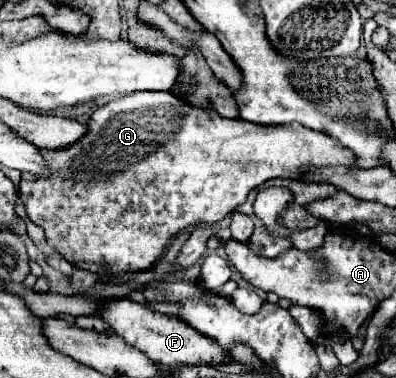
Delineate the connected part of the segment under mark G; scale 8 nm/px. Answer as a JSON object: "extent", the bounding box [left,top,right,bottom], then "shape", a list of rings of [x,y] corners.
{"extent":[18,92,354,276],"shape":[[[134,92],[130,96],[118,98],[108,102],[106,106],[98,108],[92,114],[92,120],[88,122],[88,134],[76,142],[70,148],[64,150],[42,150],[42,156],[46,160],[48,170],[52,172],[50,178],[38,178],[38,176],[24,176],[24,180],[20,182],[20,190],[18,196],[26,206],[28,218],[40,226],[46,234],[46,242],[70,264],[74,264],[76,268],[82,270],[90,270],[96,274],[104,274],[104,272],[112,272],[116,276],[126,276],[126,274],[134,274],[134,272],[142,272],[148,270],[158,256],[166,250],[168,242],[180,234],[184,228],[188,226],[198,226],[198,224],[206,224],[212,226],[216,222],[220,222],[226,214],[234,212],[236,206],[240,206],[248,192],[254,190],[256,186],[260,186],[266,180],[272,178],[290,178],[290,180],[298,180],[302,176],[302,168],[304,166],[346,166],[346,168],[354,168],[354,154],[346,148],[342,148],[334,138],[310,130],[298,122],[292,124],[280,124],[280,126],[262,126],[262,124],[254,124],[254,122],[246,122],[246,120],[230,120],[230,118],[222,118],[218,116],[214,110],[202,110],[196,106],[190,106],[186,102],[182,102],[178,96],[170,94],[170,92]]]}

